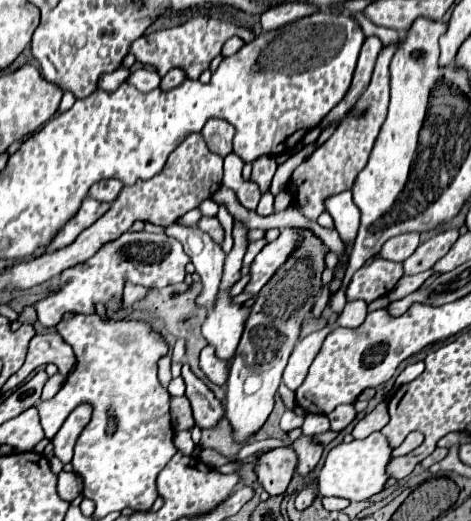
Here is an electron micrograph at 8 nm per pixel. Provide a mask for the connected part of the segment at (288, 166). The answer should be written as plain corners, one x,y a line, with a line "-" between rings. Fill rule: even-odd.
316,142
305,145
300,151
290,156
284,163
277,167
270,187
274,196
286,188
294,169
314,152
315,144

